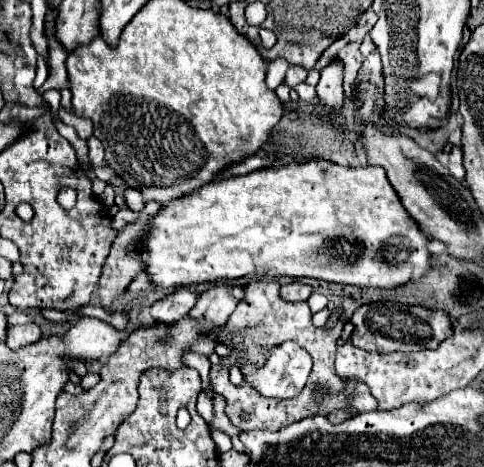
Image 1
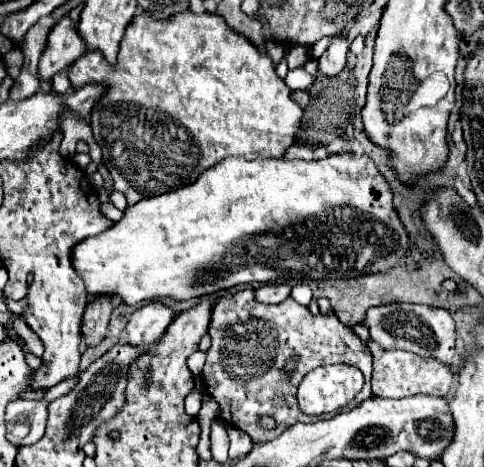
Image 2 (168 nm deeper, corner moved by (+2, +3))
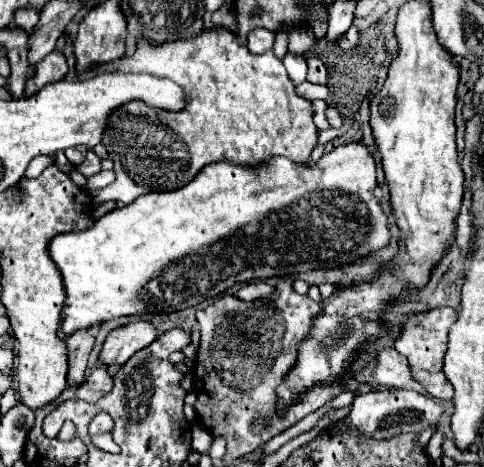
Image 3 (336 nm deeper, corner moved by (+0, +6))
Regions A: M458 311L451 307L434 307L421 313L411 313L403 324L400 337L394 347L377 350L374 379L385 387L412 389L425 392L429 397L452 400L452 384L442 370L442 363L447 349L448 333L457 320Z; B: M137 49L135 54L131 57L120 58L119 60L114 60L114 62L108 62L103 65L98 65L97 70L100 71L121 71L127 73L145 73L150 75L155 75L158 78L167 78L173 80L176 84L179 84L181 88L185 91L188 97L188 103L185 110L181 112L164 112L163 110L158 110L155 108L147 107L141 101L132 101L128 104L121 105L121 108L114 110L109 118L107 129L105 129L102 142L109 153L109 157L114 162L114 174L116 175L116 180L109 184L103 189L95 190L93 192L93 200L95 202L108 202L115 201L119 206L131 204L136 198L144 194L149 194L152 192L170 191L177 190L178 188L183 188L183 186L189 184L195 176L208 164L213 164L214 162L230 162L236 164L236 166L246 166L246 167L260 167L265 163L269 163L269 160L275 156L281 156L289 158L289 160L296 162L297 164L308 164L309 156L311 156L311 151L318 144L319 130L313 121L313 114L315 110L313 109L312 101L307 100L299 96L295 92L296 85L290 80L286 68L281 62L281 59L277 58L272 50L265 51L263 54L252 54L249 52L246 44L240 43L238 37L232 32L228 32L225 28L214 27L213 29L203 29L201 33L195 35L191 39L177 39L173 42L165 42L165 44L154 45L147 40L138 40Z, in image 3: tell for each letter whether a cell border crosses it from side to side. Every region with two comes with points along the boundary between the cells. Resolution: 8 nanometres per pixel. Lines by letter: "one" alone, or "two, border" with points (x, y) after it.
A: two, border (393, 347), (405, 356), (411, 374), (421, 389)
B: one

